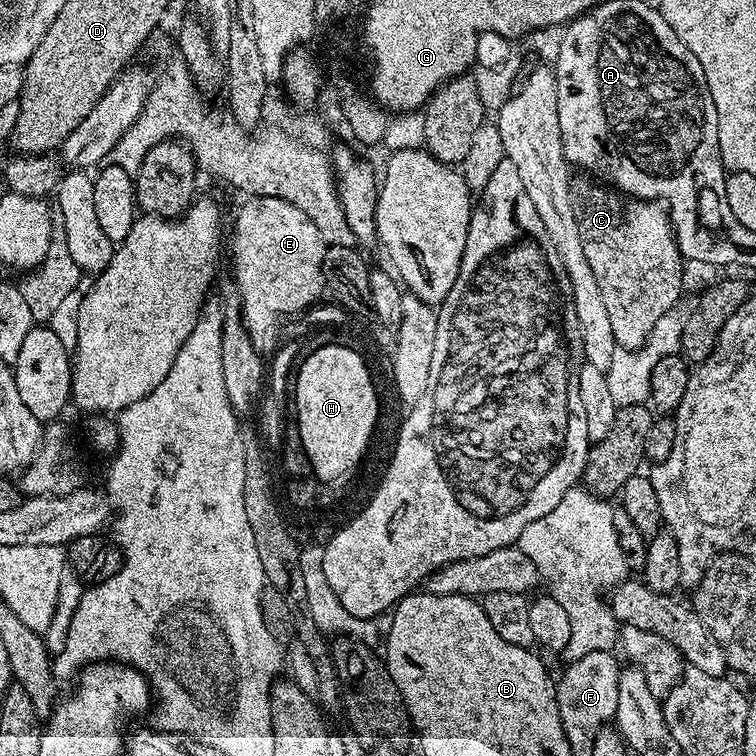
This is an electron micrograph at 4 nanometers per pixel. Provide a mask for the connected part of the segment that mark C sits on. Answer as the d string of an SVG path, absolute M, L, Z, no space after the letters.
M587 174L576 175L571 177L568 189L572 195L574 218L578 222L578 238L582 238L586 262L590 262L590 270L594 270L594 279L602 292L602 303L608 311L614 338L621 348L640 348L648 341L650 330L654 330L658 318L669 315L680 300L685 265L680 247L676 245L676 236L672 233L672 221L659 203L629 198Z

